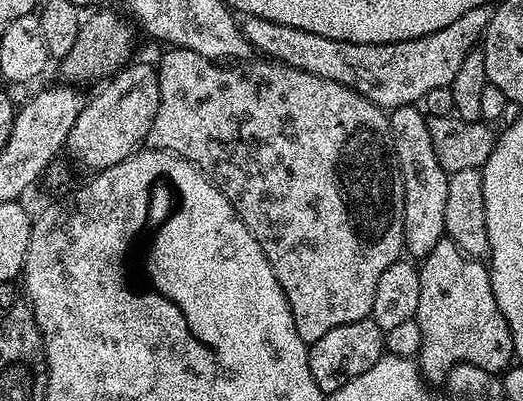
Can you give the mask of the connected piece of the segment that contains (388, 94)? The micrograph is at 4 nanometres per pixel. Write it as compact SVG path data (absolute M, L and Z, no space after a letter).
M441 29L423 37L379 45L346 42L342 46L329 44L329 50L333 50L349 66L357 70L360 83L376 84L379 93L372 95L371 100L384 109L392 110L395 107L414 105L422 101L432 88L452 85L458 71L457 64L461 63L457 50L451 54L451 58L447 54L451 34L453 32Z

